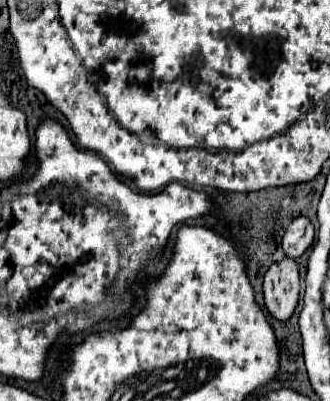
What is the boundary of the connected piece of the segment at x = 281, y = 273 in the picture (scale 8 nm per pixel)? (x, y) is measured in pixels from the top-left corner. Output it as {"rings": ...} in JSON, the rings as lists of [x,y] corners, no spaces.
{"rings":[[[286,257],[268,269],[264,277],[264,305],[274,319],[286,323],[292,317],[298,305],[298,291],[300,277],[294,259]]]}

